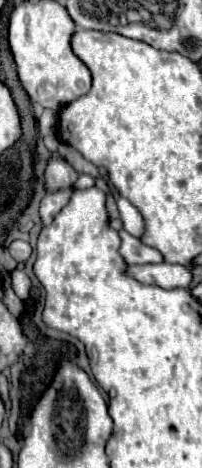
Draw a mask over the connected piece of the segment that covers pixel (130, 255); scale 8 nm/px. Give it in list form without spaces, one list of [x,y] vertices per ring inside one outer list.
[[[119,231],[119,237],[121,237],[119,253],[123,255],[123,259],[129,265],[145,265],[145,263],[161,263],[163,261],[163,257],[157,249],[147,247],[141,239],[129,235],[127,231]]]

